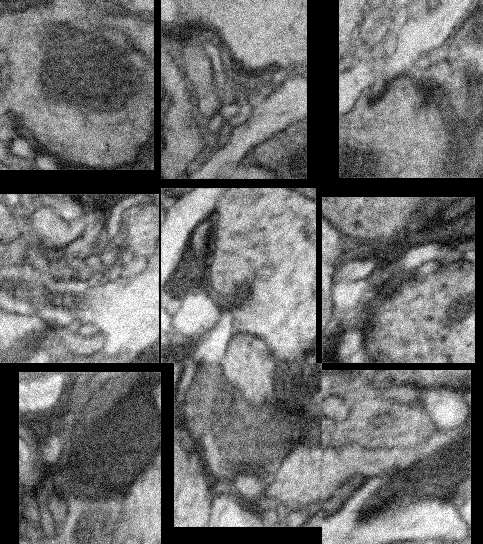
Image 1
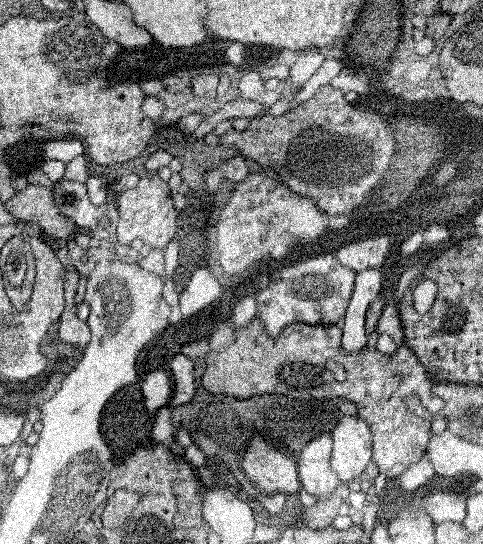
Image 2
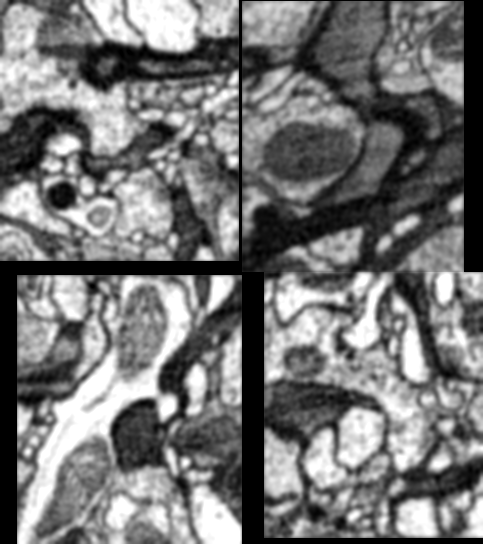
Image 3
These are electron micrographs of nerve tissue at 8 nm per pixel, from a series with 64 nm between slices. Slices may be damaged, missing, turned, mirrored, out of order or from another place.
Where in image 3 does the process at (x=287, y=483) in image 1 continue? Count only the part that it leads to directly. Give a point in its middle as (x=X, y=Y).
(x=319, y=455)

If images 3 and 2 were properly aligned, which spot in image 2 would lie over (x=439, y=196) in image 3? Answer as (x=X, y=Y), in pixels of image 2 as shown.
(x=462, y=211)

